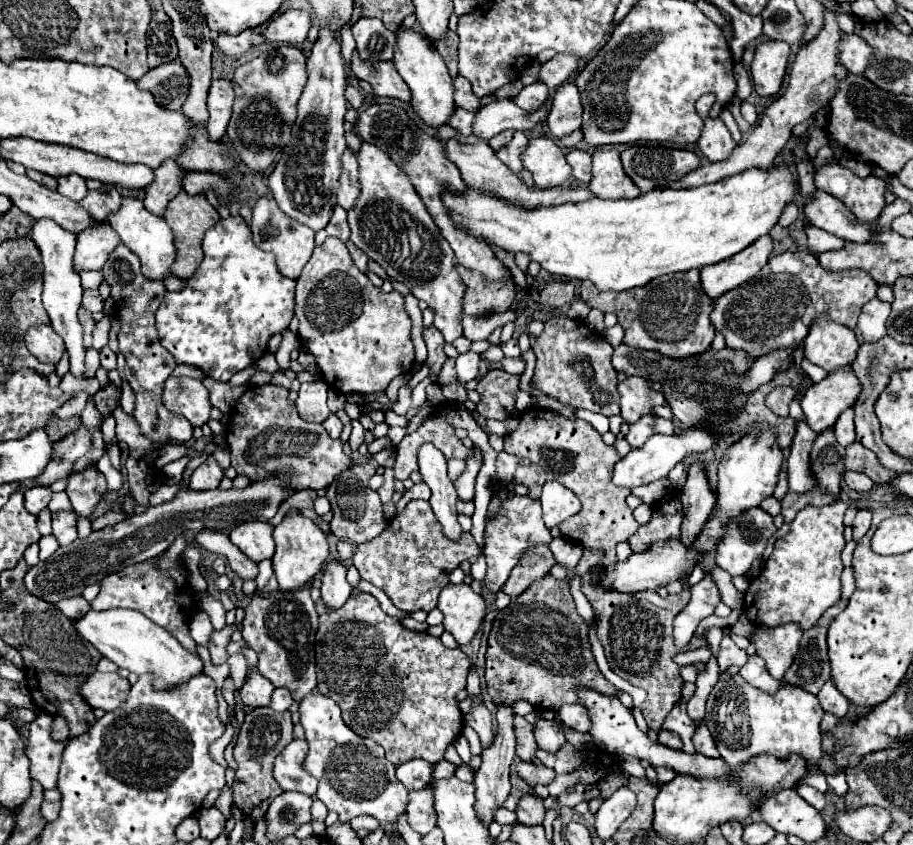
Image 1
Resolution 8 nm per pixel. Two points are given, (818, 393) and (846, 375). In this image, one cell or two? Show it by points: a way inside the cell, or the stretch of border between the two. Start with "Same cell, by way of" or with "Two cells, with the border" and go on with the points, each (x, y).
Same cell, by way of (833, 390)

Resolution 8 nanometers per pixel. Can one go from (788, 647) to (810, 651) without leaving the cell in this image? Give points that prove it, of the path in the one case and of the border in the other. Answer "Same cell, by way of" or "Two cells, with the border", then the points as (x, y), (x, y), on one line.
Two cells, with the border (783, 681), (783, 678), (785, 677), (785, 672), (789, 671), (791, 664), (793, 664), (795, 658), (797, 657), (797, 654), (799, 653), (804, 631)

